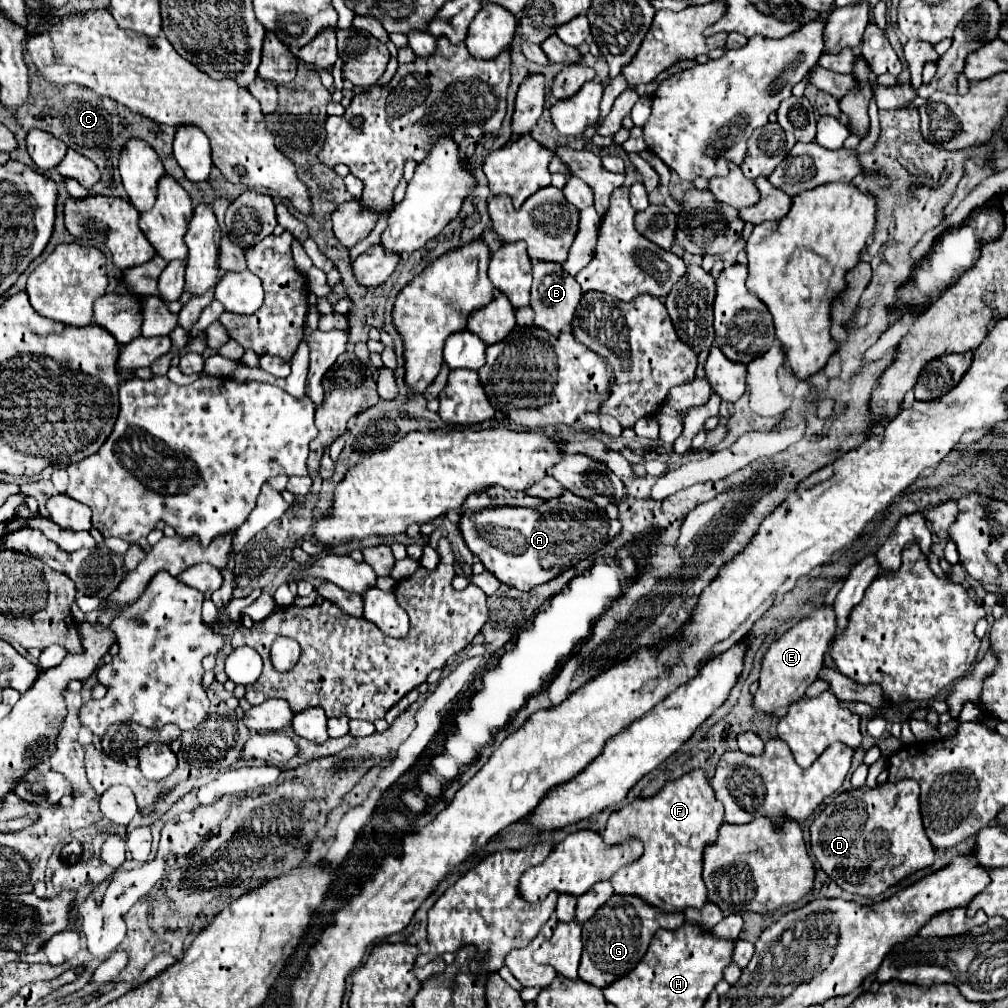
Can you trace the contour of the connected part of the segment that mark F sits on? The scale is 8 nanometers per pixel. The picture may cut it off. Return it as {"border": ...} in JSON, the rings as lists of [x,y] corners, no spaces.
{"border":[[[693,769],[675,781],[667,781],[661,791],[649,799],[635,799],[611,811],[607,827],[601,833],[603,839],[607,843],[621,843],[631,835],[645,845],[639,861],[627,863],[611,877],[615,893],[635,893],[663,911],[685,909],[689,905],[703,907],[707,901],[707,887],[701,879],[703,849],[717,839],[721,823],[723,805],[715,797],[703,769]]]}

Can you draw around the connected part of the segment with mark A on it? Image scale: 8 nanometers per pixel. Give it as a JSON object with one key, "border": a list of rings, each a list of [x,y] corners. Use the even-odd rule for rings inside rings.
{"border":[[[563,493],[563,497],[547,499],[537,509],[525,507],[495,507],[459,517],[459,531],[465,545],[481,559],[501,583],[529,591],[535,585],[547,583],[565,569],[577,565],[583,557],[599,551],[621,529],[619,519],[609,519],[603,509],[585,497]]]}

